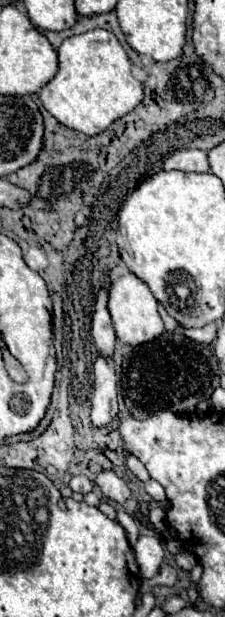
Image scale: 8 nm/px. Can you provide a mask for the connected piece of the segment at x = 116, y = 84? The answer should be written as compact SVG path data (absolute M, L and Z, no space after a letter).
M94 29L94 31L82 33L82 35L74 35L74 37L64 39L56 51L58 51L58 71L56 71L54 79L48 81L40 89L38 95L40 95L44 109L62 125L92 137L92 135L102 133L118 117L130 113L142 101L142 97L144 97L142 83L132 77L132 71L130 71L132 63L130 63L126 51L122 49L122 45L118 43L118 39L114 37L114 33L104 31L104 29Z

